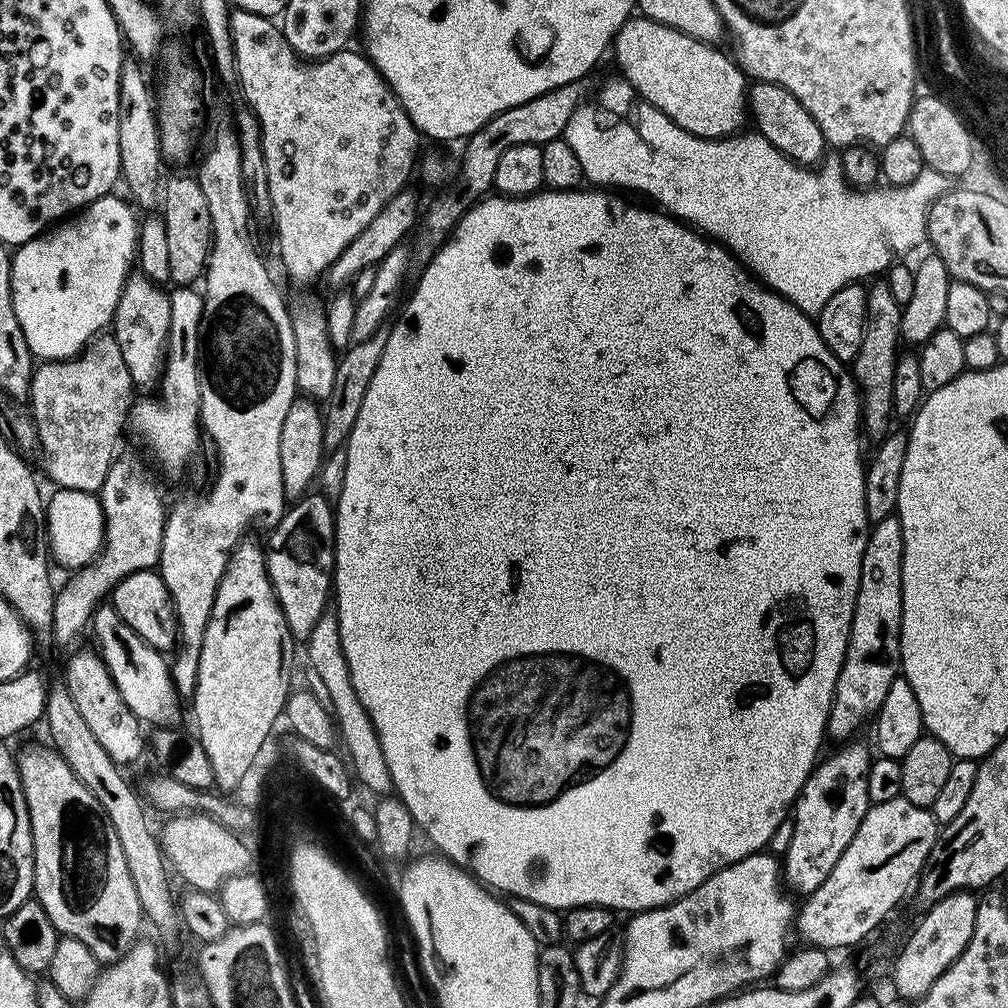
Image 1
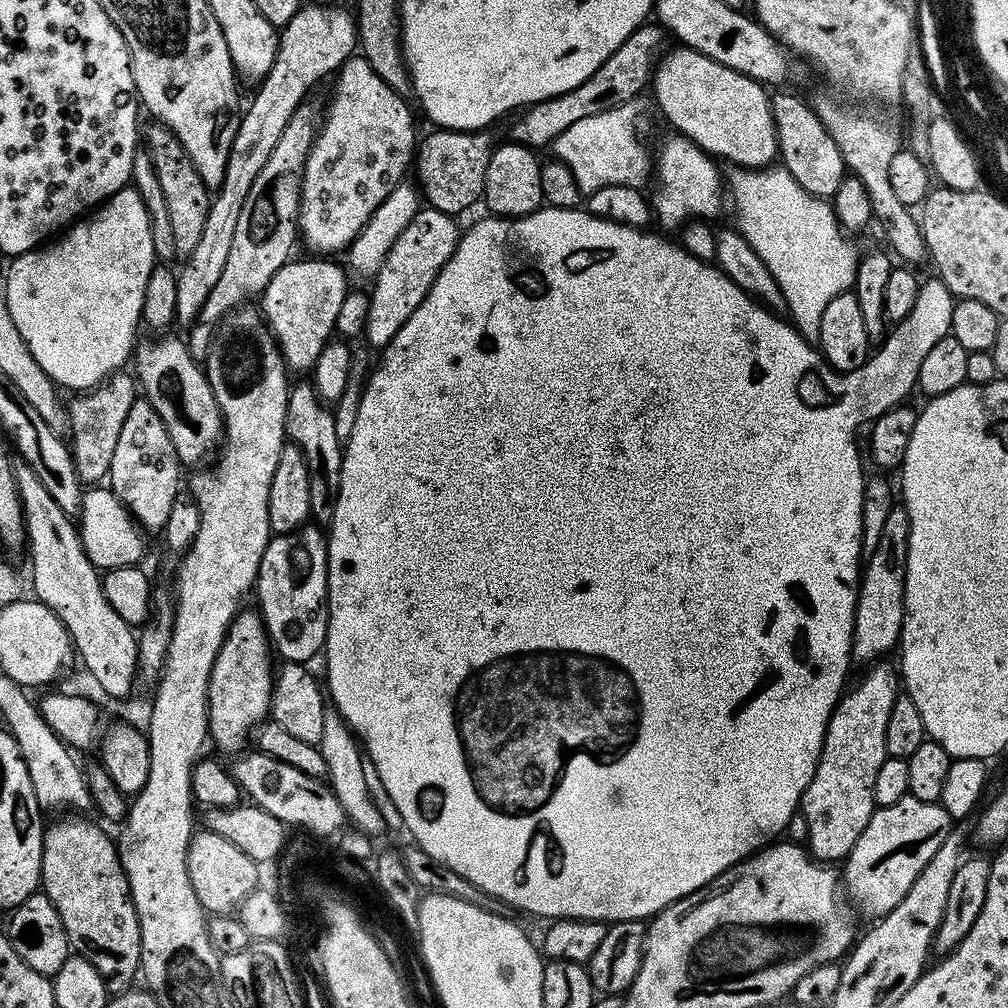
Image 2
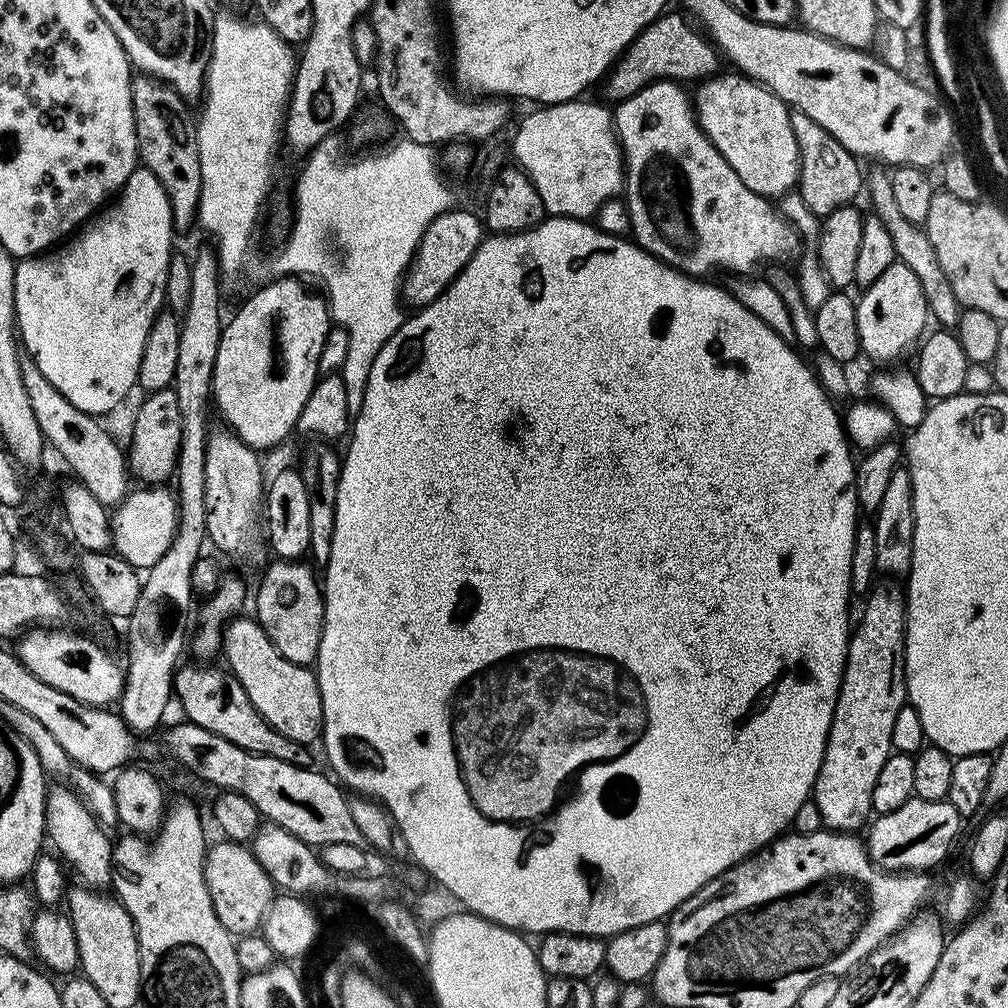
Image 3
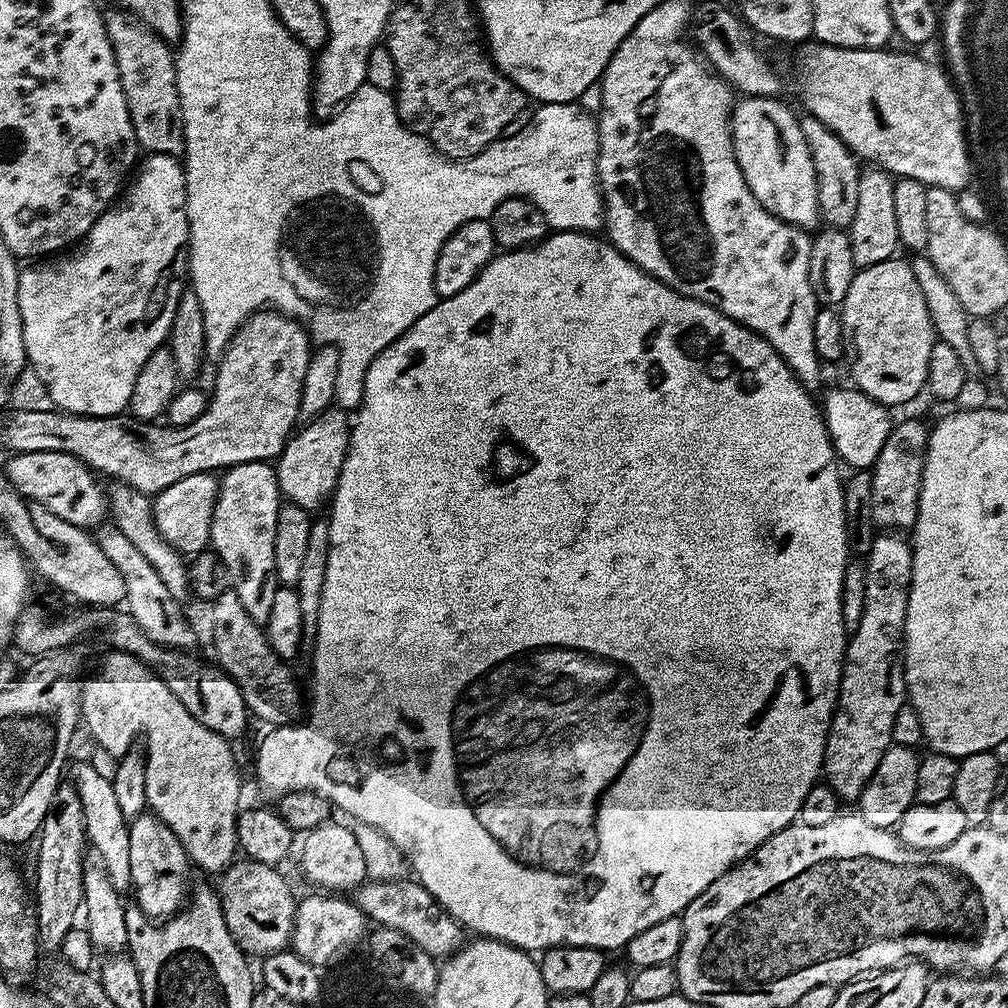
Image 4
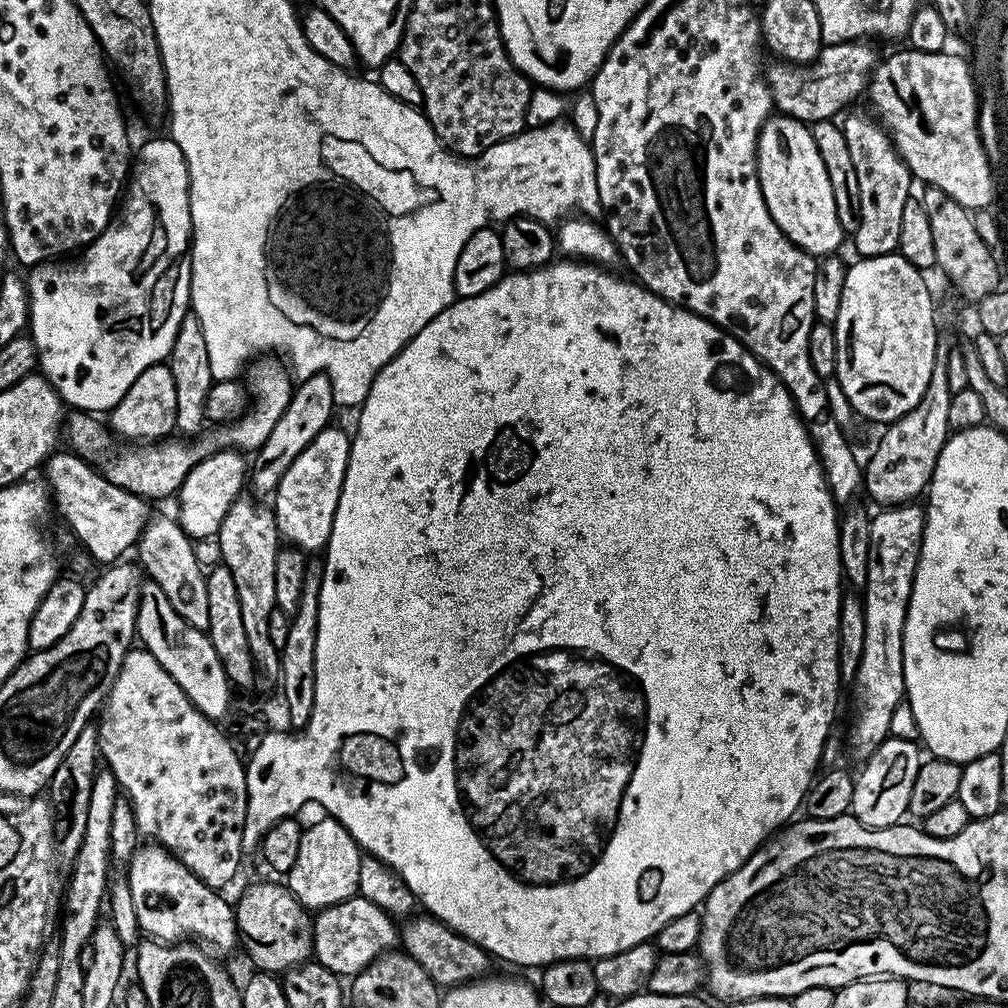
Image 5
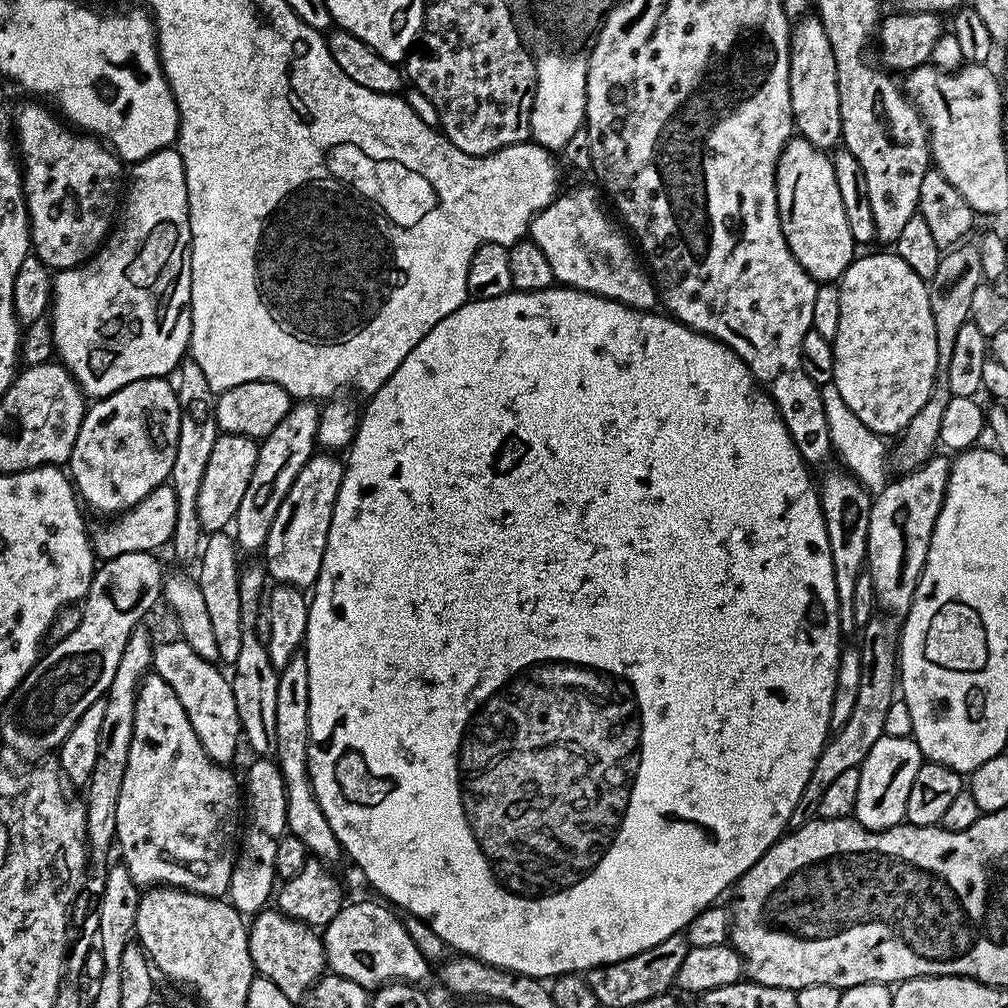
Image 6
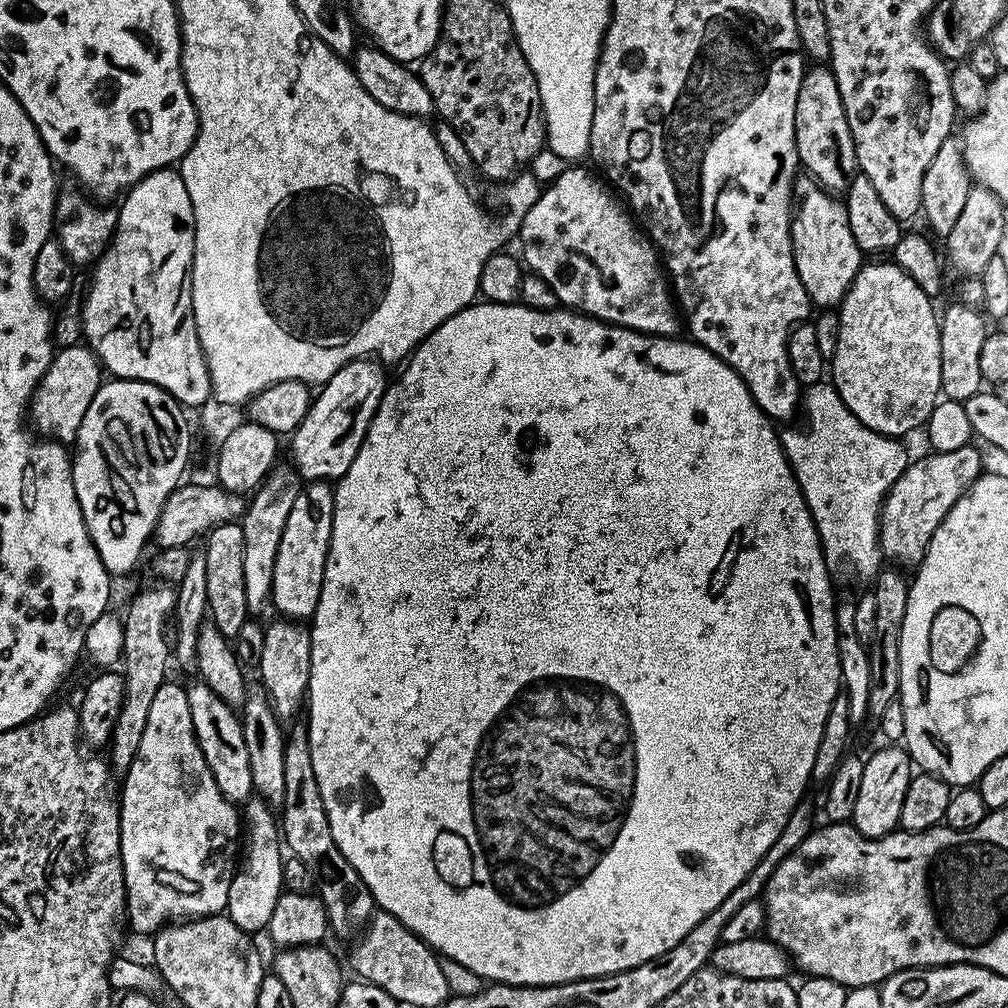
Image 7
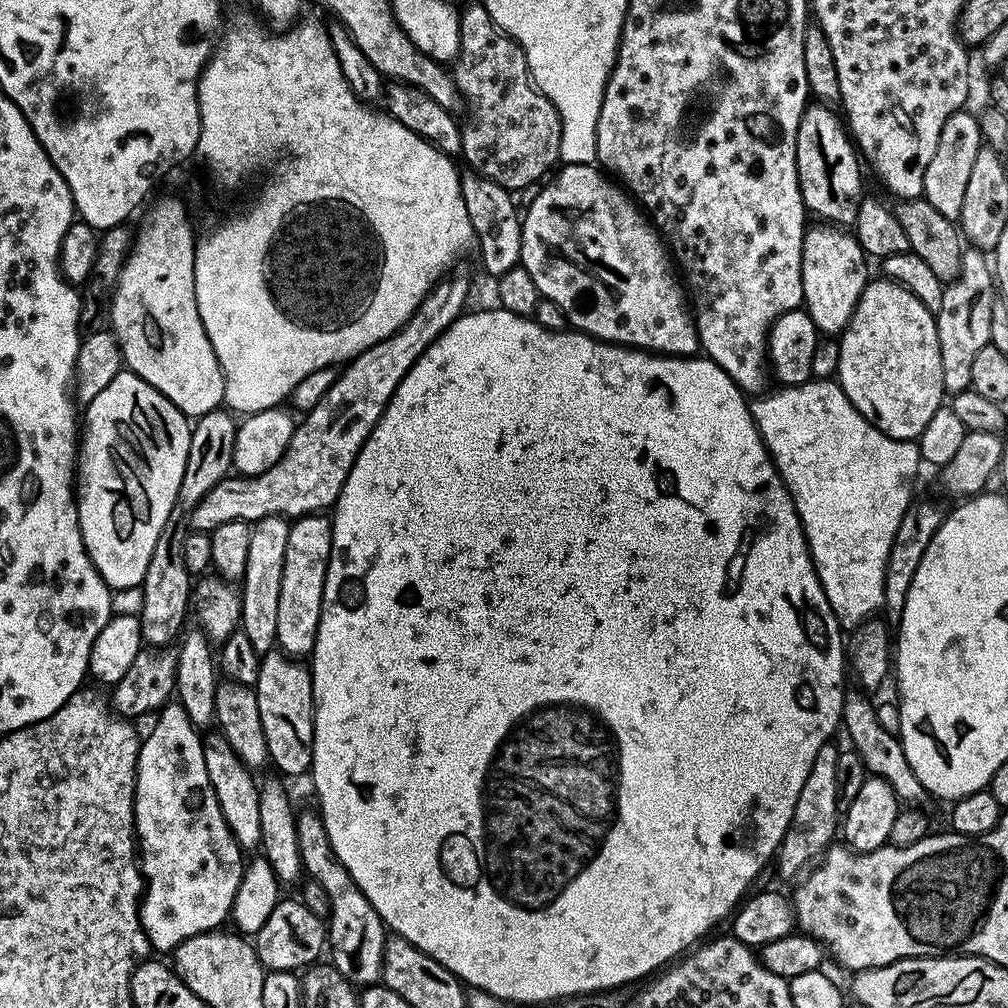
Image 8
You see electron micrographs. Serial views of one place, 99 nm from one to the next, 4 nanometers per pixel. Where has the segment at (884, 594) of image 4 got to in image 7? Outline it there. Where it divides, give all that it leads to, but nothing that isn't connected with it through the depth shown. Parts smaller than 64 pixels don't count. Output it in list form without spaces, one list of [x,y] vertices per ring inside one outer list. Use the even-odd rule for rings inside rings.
[[[969,442],[966,446],[958,446],[958,450],[946,450],[945,452],[929,451],[928,456],[920,456],[911,461],[907,470],[894,482],[894,486],[884,498],[880,509],[880,551],[885,561],[899,566],[901,569],[915,570],[924,561],[926,550],[930,546],[930,538],[934,530],[946,518],[946,514],[962,498],[962,494],[968,489],[968,485],[974,483],[982,474],[980,468],[984,460],[980,452],[975,448],[975,443]]]

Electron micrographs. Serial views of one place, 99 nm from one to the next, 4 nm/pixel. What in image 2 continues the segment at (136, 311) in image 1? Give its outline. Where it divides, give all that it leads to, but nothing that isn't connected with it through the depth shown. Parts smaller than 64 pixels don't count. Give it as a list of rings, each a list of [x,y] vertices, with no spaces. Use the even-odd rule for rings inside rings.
[[[160,334],[157,340],[141,339],[134,349],[135,379],[142,389],[143,399],[152,404],[169,432],[181,465],[196,464],[222,440],[224,418],[214,398],[207,371],[196,365],[187,343],[172,334]]]

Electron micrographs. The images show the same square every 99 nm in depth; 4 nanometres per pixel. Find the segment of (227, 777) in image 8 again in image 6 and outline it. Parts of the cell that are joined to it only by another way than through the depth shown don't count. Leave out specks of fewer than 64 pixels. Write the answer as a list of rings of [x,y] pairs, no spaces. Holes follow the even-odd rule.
[[[176,638],[173,644],[157,643],[152,654],[155,675],[161,676],[170,690],[178,694],[178,702],[182,702],[182,710],[186,710],[186,718],[190,718],[190,726],[194,726],[194,734],[198,734],[210,759],[228,766],[236,756],[236,747],[241,747],[242,733],[232,681],[216,667],[213,661],[196,654],[182,638]]]

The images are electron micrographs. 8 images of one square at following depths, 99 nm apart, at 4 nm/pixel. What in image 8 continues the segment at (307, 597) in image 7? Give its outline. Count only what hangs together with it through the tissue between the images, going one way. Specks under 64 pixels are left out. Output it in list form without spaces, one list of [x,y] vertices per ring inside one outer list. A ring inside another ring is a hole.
[[[327,515],[298,516],[289,523],[286,562],[282,566],[282,591],[278,594],[276,640],[277,647],[293,658],[309,655],[316,644],[331,549],[332,521]]]

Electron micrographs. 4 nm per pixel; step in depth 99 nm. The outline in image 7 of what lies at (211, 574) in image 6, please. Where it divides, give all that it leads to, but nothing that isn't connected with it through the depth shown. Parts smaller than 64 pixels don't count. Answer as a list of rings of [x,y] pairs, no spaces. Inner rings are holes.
[[[242,523],[219,524],[207,533],[202,547],[206,554],[208,616],[223,636],[234,638],[243,624],[250,620],[244,589],[246,581],[242,578],[242,565],[246,563],[246,534],[242,534]]]

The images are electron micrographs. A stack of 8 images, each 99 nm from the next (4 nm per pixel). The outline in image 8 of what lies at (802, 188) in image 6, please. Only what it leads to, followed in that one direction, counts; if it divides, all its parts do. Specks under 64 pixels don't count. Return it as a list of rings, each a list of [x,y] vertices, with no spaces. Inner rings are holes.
[[[816,222],[813,228],[811,225],[805,231],[802,242],[800,273],[804,291],[803,307],[820,334],[839,334],[848,327],[850,318],[858,306],[858,298],[870,279],[866,253],[856,241],[855,235],[848,233],[847,236],[844,232],[847,231],[843,227]]]

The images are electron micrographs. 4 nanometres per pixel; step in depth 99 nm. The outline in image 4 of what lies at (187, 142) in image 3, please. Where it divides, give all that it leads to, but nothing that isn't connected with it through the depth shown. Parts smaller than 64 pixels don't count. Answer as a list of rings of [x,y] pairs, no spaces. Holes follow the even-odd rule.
[[[116,12],[107,13],[106,27],[118,66],[118,78],[122,82],[122,94],[126,98],[126,110],[136,132],[136,143],[148,154],[157,152],[183,157],[184,123],[176,85],[176,57],[165,41]]]

